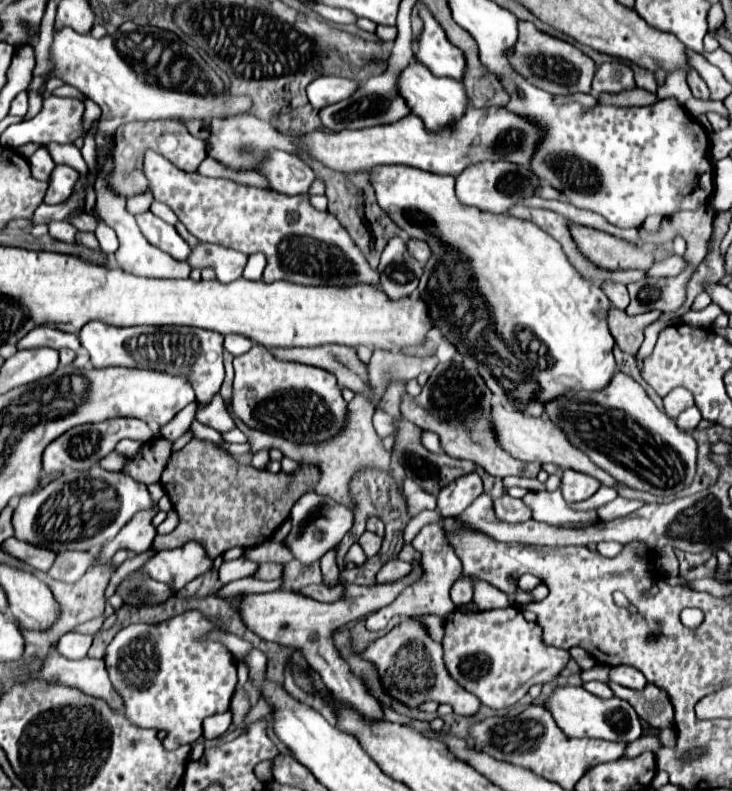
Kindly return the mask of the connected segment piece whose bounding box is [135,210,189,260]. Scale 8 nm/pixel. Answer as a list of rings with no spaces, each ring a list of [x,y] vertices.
[[[141,212],[135,216],[137,224],[143,232],[143,236],[157,248],[161,248],[163,252],[167,252],[171,258],[175,260],[185,260],[189,254],[189,244],[177,234],[177,230],[163,222],[161,218],[157,218],[153,212]]]

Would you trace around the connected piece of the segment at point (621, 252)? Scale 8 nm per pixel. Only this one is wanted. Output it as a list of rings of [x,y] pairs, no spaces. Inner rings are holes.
[[[571,224],[573,240],[579,244],[581,252],[593,260],[597,266],[605,266],[609,270],[617,268],[649,268],[657,252],[645,252],[621,238],[611,234]]]

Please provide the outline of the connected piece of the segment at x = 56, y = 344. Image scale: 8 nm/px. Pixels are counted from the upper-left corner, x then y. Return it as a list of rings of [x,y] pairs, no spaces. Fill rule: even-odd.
[[[39,326],[35,330],[31,330],[31,334],[27,334],[23,340],[19,340],[17,350],[29,350],[29,348],[71,348],[71,350],[79,350],[79,336],[77,334],[69,334],[69,332],[61,332],[55,330],[51,326]]]

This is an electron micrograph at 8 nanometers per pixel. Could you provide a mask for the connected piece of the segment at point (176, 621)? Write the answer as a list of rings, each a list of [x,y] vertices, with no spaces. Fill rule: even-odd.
[[[185,610],[183,614],[177,614],[159,624],[131,624],[119,630],[113,642],[107,646],[107,654],[105,654],[107,672],[115,690],[123,694],[125,716],[137,726],[165,730],[167,736],[163,740],[163,746],[167,750],[175,750],[183,744],[197,742],[203,736],[203,728],[201,728],[203,720],[207,716],[225,712],[235,692],[237,686],[235,658],[225,648],[223,642],[209,640],[211,632],[227,632],[227,630],[217,626],[201,610]]]

